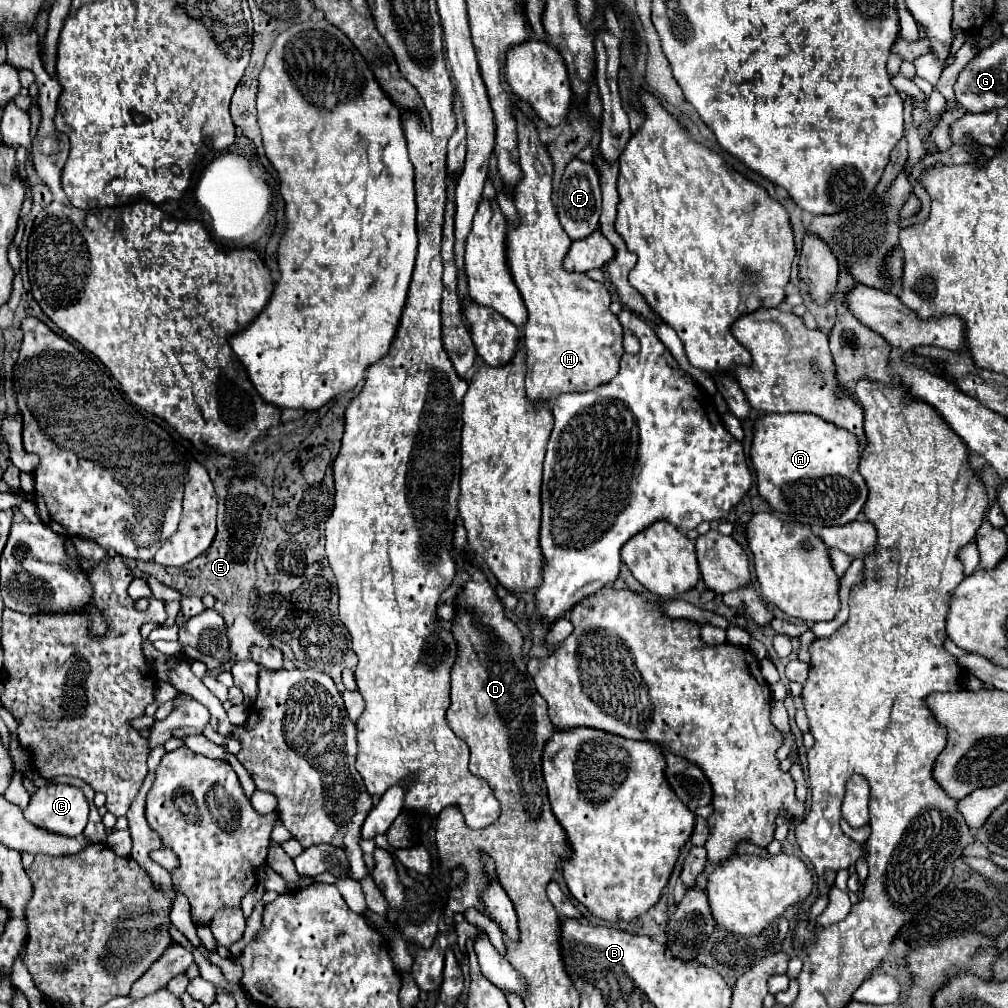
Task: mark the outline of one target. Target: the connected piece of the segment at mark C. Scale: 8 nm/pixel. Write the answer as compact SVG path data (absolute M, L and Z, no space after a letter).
M42 786L30 796L24 818L44 830L78 836L88 822L88 802L84 792L76 786Z

